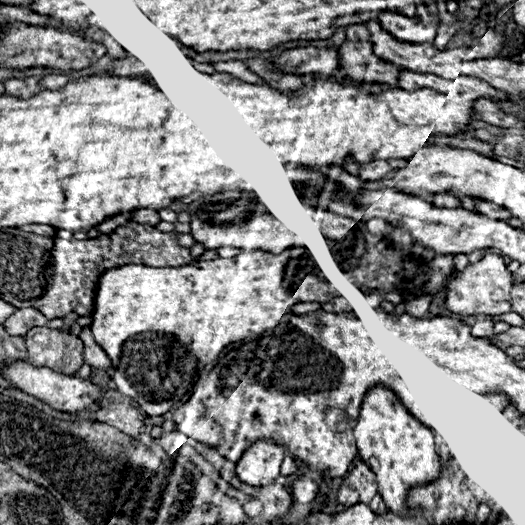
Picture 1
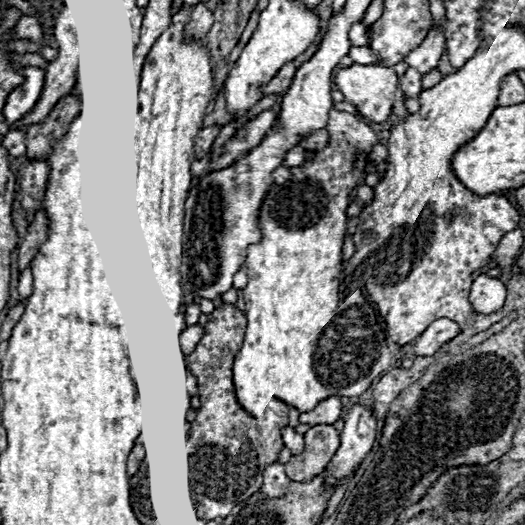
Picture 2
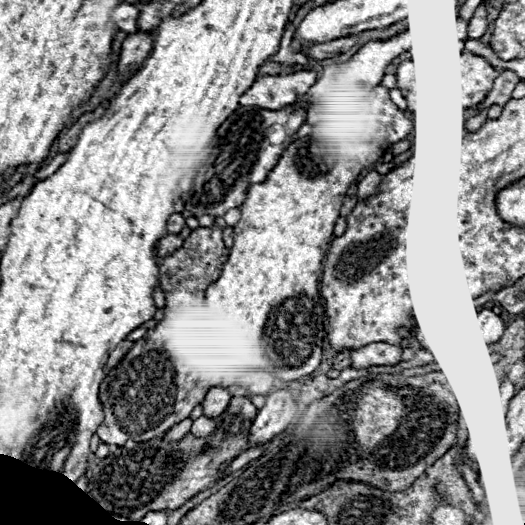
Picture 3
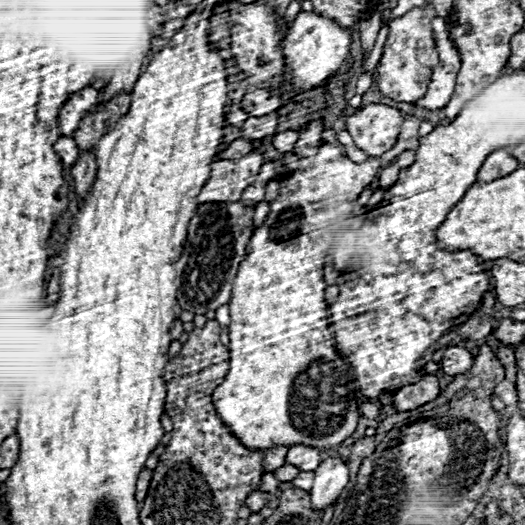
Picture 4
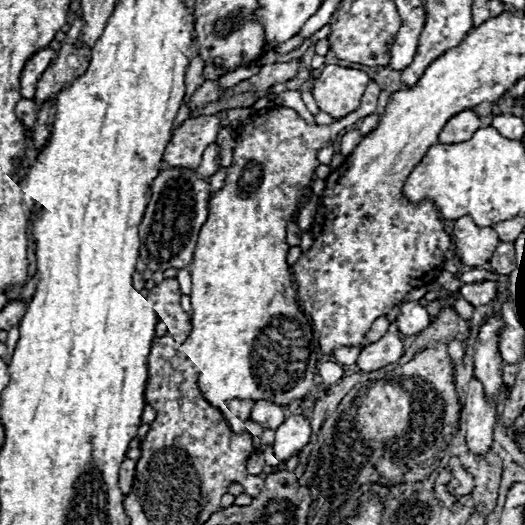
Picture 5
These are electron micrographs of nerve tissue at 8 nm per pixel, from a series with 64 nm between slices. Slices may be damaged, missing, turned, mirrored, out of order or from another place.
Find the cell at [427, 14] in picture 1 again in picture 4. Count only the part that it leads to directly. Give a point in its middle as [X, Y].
[73, 111]

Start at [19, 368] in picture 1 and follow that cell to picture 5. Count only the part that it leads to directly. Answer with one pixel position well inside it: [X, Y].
[292, 437]

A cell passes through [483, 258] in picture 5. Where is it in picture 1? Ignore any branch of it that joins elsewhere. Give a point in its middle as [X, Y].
[360, 485]

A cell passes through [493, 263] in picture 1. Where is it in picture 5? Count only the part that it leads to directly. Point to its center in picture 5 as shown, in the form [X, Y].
[338, 91]

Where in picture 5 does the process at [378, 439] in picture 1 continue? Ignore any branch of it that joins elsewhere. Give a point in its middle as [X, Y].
[488, 178]

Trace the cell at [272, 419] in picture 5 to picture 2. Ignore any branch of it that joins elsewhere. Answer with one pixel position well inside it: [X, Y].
[327, 412]

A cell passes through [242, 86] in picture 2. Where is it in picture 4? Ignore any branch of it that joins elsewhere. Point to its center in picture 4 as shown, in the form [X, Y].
[314, 48]

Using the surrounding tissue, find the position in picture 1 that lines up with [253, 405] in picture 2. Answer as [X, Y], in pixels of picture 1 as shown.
[112, 293]

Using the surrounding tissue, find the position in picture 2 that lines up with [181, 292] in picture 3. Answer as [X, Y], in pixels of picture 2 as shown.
[212, 377]

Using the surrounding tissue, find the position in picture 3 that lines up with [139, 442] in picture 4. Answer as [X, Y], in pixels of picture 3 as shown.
[127, 315]

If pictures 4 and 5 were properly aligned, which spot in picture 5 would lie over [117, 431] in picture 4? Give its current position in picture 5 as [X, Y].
[99, 417]

